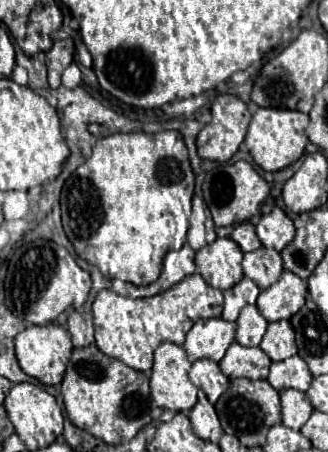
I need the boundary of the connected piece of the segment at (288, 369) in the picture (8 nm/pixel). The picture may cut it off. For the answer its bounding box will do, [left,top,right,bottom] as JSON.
[268,355,312,391]

